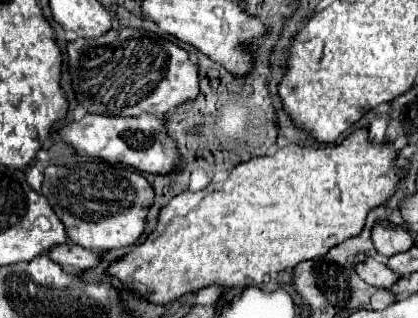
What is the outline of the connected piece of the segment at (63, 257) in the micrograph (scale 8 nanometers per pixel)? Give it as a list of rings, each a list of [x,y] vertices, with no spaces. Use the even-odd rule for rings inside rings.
[[[65,242],[65,244],[59,244],[59,246],[51,248],[47,252],[47,256],[53,262],[57,262],[59,266],[63,266],[63,270],[67,270],[67,272],[93,268],[99,262],[99,252],[97,250],[87,250],[87,248],[81,248],[77,244],[71,244],[71,242]]]

